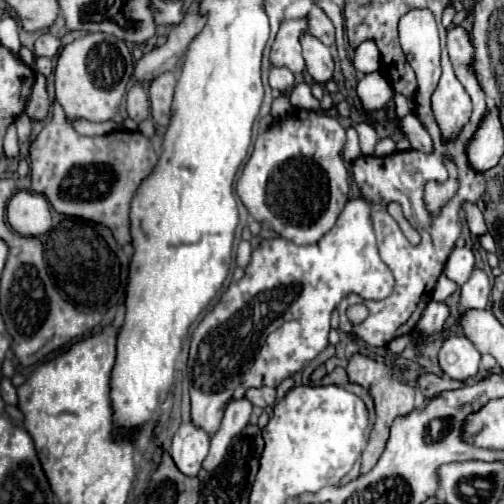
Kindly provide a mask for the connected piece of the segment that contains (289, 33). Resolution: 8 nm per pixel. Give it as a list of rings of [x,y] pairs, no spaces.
[[[284,20],[280,24],[280,30],[276,34],[276,40],[272,44],[270,52],[270,64],[272,66],[286,66],[294,74],[304,70],[304,58],[300,50],[300,34],[308,28],[306,20]]]

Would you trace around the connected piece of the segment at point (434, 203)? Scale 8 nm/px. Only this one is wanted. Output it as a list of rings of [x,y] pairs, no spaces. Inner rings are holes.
[[[446,158],[444,164],[448,170],[448,180],[442,184],[430,182],[424,190],[424,204],[430,214],[438,214],[452,200],[452,196],[456,194],[456,188],[458,188],[458,166],[454,164],[452,158]]]

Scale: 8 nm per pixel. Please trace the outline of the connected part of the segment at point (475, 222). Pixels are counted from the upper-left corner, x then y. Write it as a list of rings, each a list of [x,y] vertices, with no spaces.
[[[464,204],[464,212],[466,212],[466,220],[468,220],[468,226],[470,226],[470,232],[474,236],[486,234],[486,224],[484,224],[484,218],[482,218],[482,212],[478,210],[478,206],[476,204]]]

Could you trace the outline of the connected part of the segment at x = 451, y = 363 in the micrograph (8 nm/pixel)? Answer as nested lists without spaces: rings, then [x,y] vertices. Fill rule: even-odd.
[[[450,336],[446,338],[438,360],[450,378],[466,380],[478,372],[480,352],[466,336]]]

